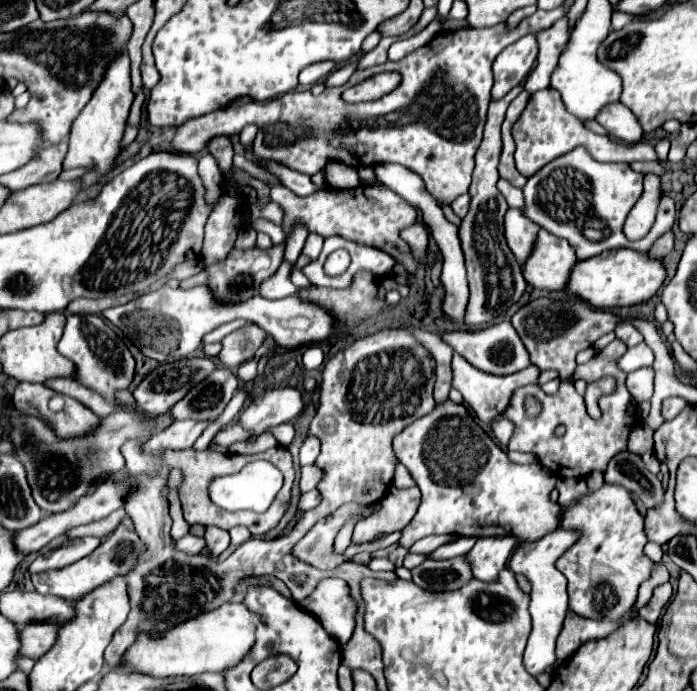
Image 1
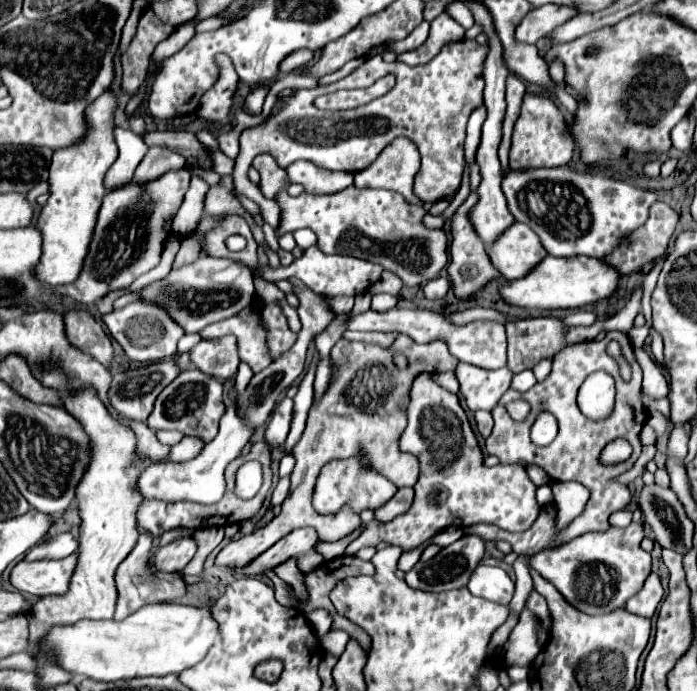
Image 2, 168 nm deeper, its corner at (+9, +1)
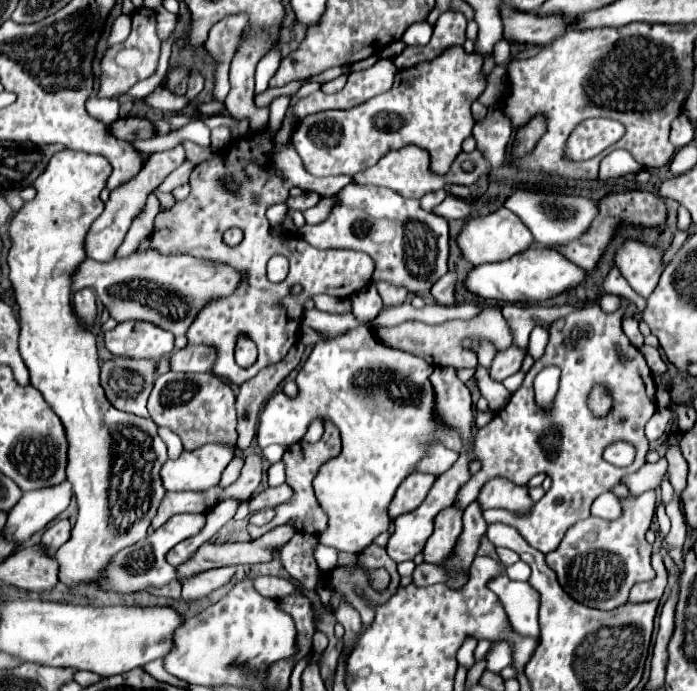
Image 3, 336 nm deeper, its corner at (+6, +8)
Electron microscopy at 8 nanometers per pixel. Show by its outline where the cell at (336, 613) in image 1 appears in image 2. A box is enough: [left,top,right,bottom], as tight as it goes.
[307,609,333,637]

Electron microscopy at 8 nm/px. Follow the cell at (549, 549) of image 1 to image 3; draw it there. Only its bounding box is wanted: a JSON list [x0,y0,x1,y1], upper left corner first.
[486,644,512,674]

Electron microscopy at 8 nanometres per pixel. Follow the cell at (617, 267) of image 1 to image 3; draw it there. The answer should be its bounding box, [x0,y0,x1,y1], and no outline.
[462,248,586,304]

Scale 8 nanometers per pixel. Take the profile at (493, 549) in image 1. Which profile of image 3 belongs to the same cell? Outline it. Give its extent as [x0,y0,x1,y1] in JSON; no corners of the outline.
[488,574,540,638]

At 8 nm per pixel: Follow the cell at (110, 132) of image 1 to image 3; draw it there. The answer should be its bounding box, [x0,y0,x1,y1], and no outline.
[6,150,168,584]

